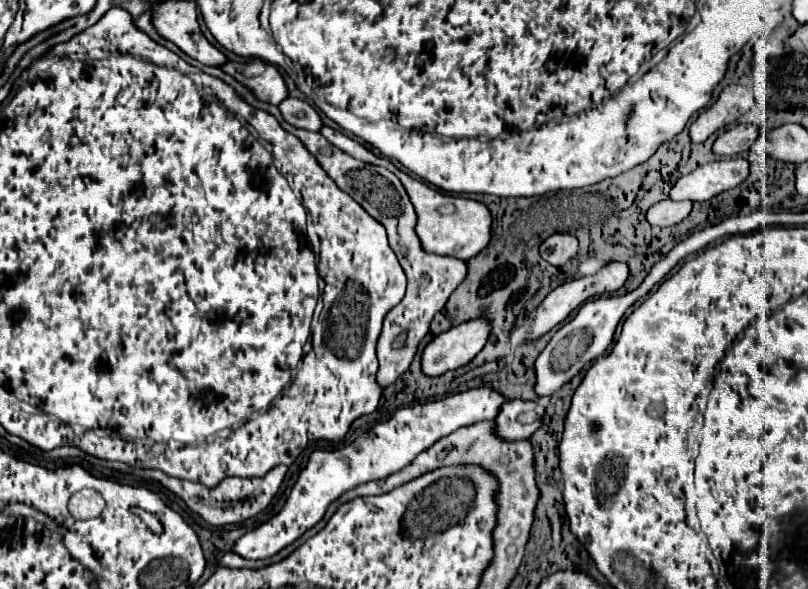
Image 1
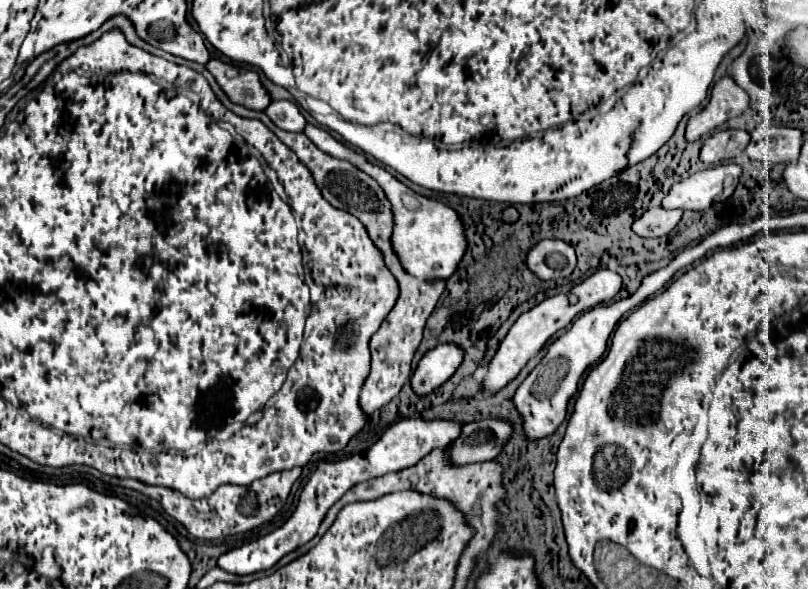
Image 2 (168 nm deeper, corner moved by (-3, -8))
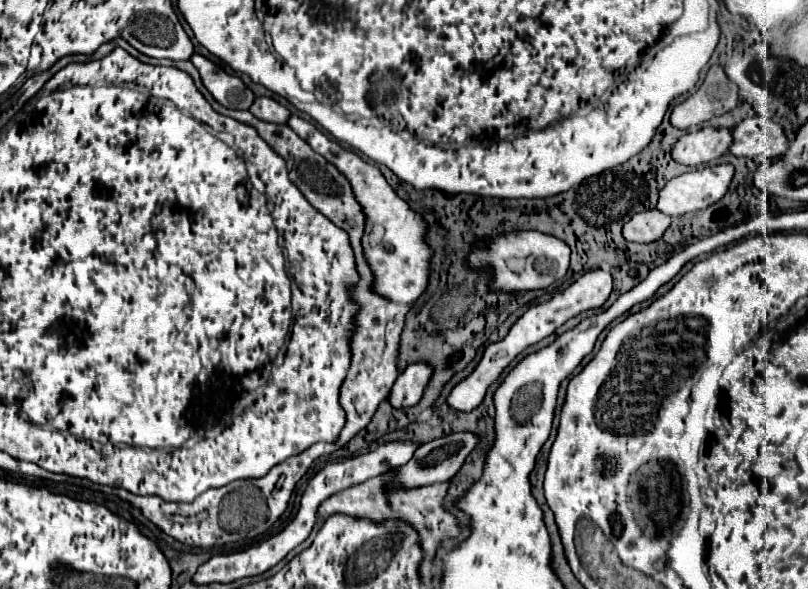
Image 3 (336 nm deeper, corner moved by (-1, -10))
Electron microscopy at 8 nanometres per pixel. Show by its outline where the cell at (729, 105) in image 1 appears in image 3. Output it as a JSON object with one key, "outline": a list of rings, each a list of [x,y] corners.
{"outline":[[[712,66],[706,72],[702,86],[690,94],[686,100],[674,106],[670,114],[672,126],[688,130],[700,126],[702,122],[730,112],[738,102],[738,88],[728,80],[722,66]]]}

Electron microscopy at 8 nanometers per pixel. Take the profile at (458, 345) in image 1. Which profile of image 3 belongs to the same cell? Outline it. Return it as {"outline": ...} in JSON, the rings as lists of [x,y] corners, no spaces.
{"outline":[[[424,362],[408,364],[406,370],[394,382],[388,402],[394,408],[416,406],[424,394],[424,388],[426,388],[430,376],[432,376],[432,368],[428,364],[424,364]]]}

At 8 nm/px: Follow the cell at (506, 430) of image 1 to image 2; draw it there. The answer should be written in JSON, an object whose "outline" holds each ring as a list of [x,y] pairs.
{"outline":[[[488,418],[488,420],[464,424],[462,436],[450,444],[452,462],[468,464],[468,462],[494,460],[502,452],[512,432],[514,432],[512,422],[502,418]]]}

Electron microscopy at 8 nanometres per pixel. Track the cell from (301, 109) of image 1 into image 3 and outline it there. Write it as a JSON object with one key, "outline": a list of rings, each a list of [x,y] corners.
{"outline":[[[266,96],[256,98],[252,102],[252,106],[250,106],[250,112],[256,118],[266,120],[266,122],[274,122],[274,124],[286,124],[288,118],[290,118],[290,110],[288,108],[284,108],[282,104],[278,104],[272,98],[266,98]]]}

